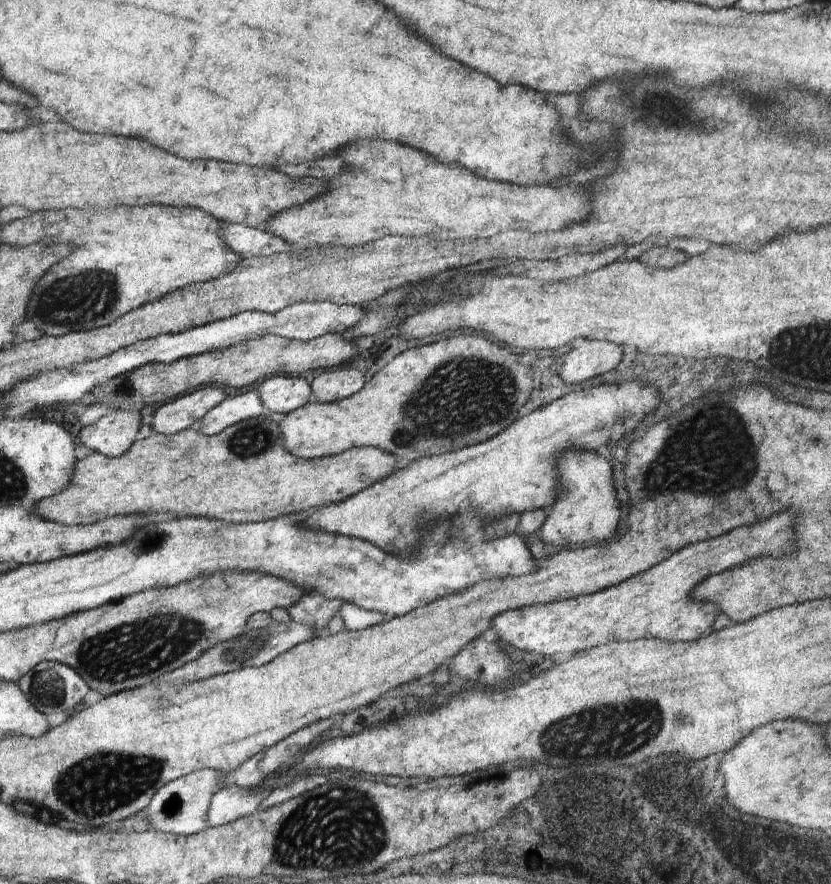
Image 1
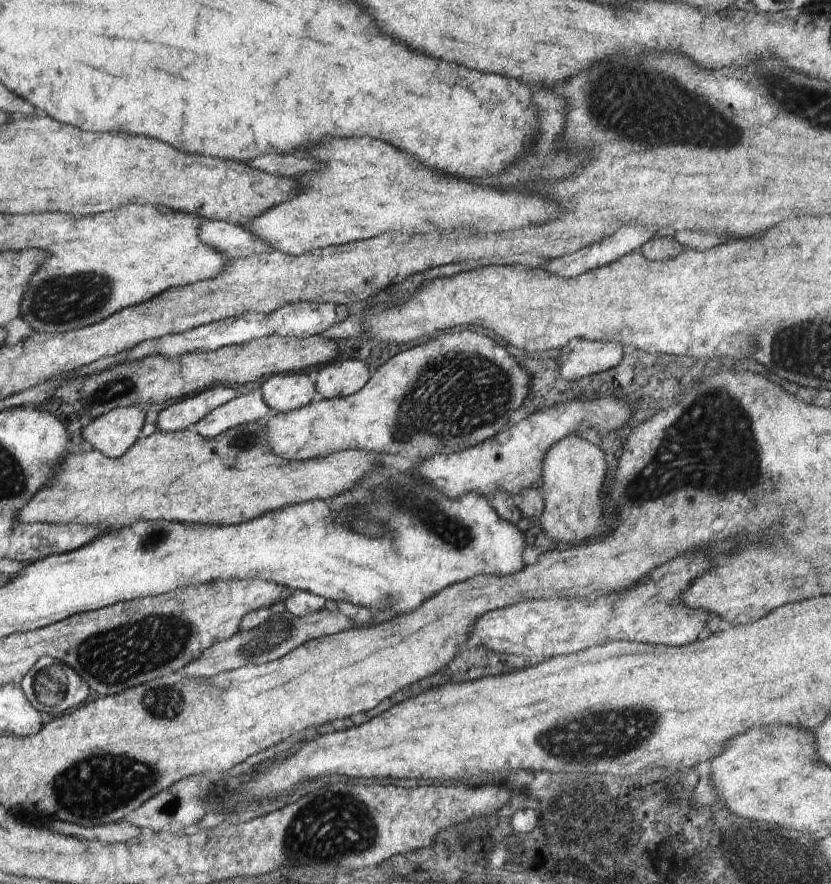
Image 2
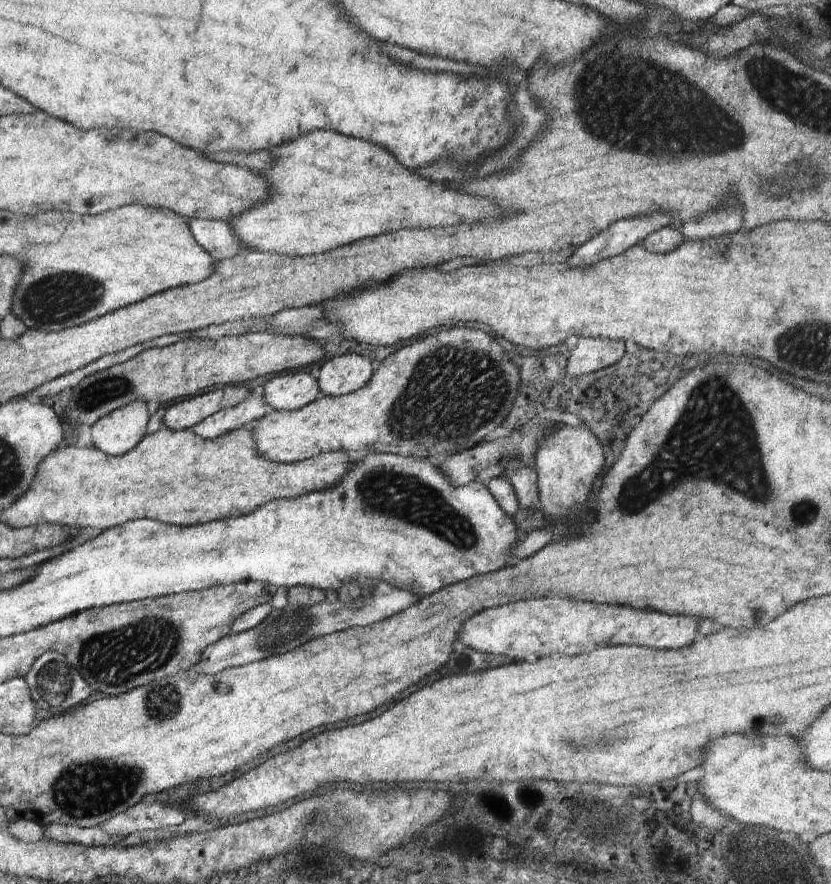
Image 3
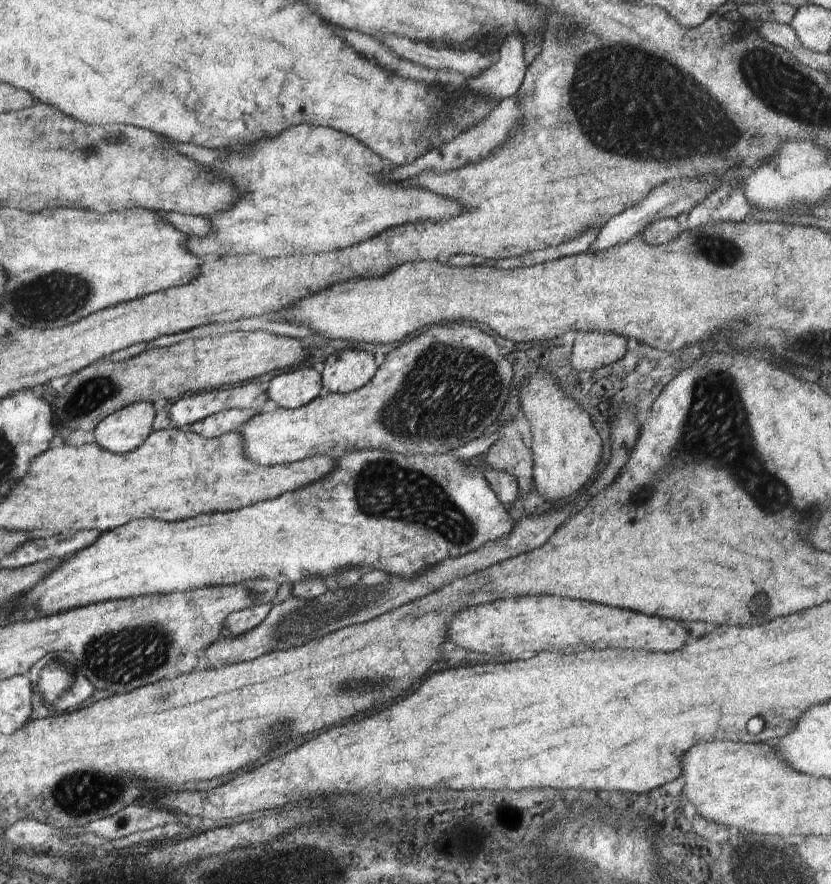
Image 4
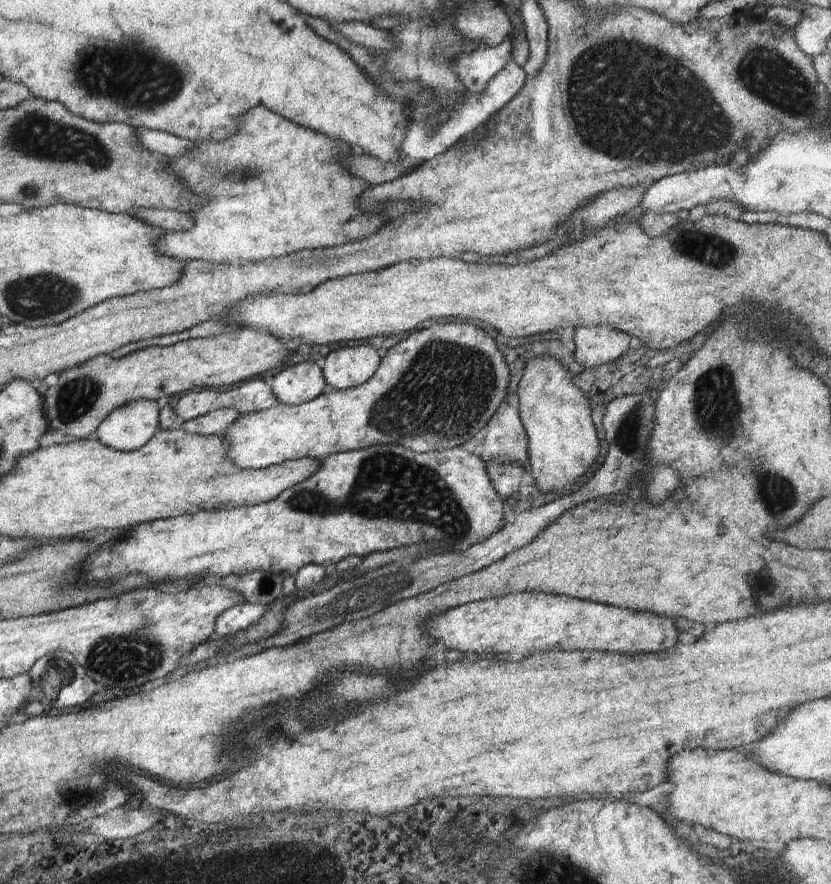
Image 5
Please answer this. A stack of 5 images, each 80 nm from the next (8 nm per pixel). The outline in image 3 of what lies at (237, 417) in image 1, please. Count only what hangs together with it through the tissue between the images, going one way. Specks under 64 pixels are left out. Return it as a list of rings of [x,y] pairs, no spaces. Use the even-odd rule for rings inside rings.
[[[255,390],[243,403],[207,416],[191,428],[192,432],[205,439],[215,439],[224,433],[248,427],[268,412],[272,412],[272,408],[266,408],[266,405],[260,391]]]

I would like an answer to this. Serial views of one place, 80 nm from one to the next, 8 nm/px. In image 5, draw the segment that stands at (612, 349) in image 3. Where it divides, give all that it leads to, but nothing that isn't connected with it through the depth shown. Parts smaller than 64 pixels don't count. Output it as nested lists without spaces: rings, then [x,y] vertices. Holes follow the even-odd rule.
[[[609,325],[575,329],[575,361],[585,367],[599,367],[620,358],[630,351],[631,336]]]

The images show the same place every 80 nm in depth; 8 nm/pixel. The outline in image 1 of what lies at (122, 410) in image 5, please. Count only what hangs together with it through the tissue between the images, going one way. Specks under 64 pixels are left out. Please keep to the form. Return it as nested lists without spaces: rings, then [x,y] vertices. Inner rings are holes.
[[[138,409],[103,416],[83,427],[78,434],[82,444],[108,458],[122,456],[138,440],[142,414]]]

